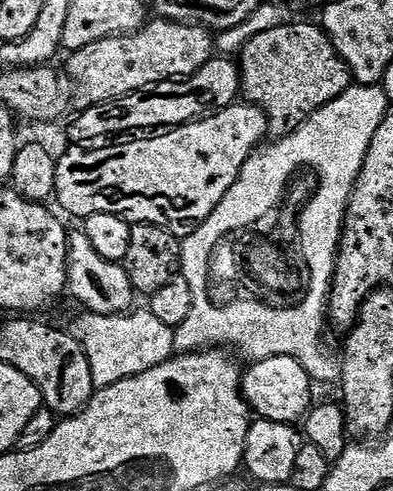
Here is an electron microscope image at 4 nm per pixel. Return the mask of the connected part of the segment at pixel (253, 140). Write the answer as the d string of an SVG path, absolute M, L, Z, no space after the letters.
M235 104L188 122L185 126L176 126L153 136L135 137L138 138L135 142L119 141L122 142L119 146L102 144L97 148L87 148L82 144L74 144L63 158L61 155L57 159L56 202L68 213L75 214L78 220L93 214L115 214L131 224L147 222L175 232L181 231L181 226L193 228L212 216L215 208L226 199L244 164L259 149L258 141L262 137L265 139L267 134L266 114L262 109L249 104Z

